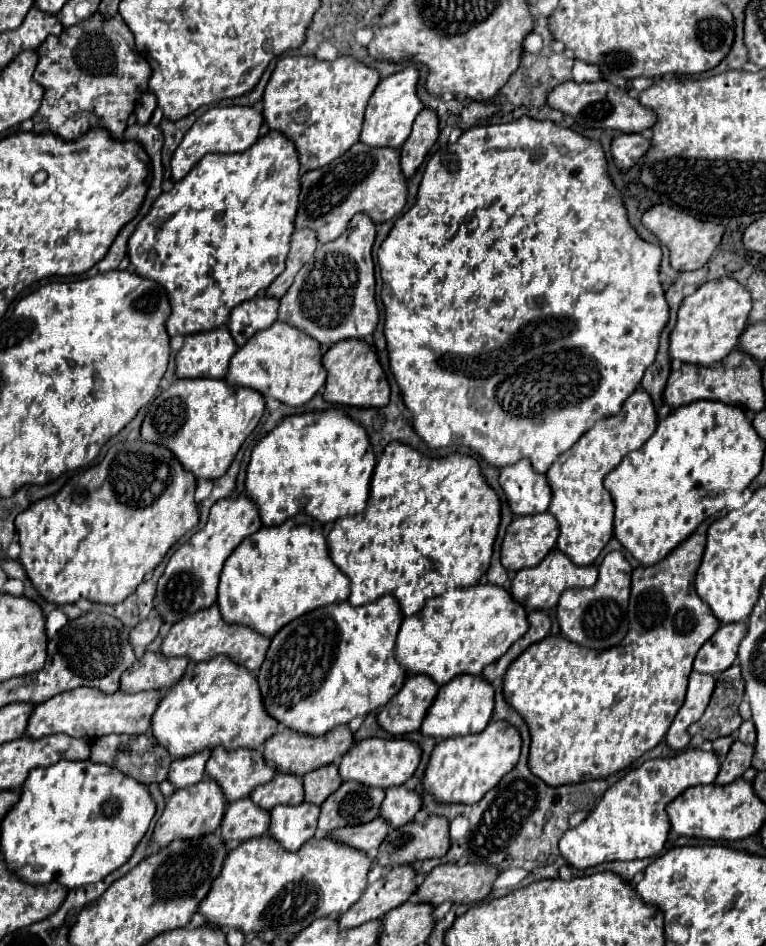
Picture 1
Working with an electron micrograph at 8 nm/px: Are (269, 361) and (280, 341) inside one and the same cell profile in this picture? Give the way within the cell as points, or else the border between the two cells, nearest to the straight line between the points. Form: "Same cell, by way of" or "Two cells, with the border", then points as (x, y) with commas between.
Same cell, by way of (279, 352)

